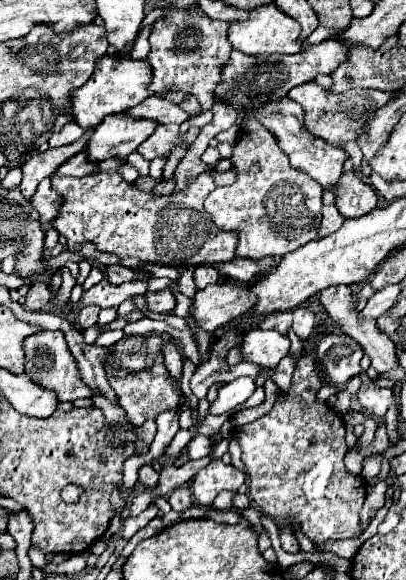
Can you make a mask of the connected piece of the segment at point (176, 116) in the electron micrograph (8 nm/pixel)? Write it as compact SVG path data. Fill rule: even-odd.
M155 95L147 97L145 101L141 101L135 109L129 109L127 113L133 117L147 117L159 123L177 123L177 125L189 119L187 111L183 111L179 105L171 101L163 101L161 97L155 97Z

